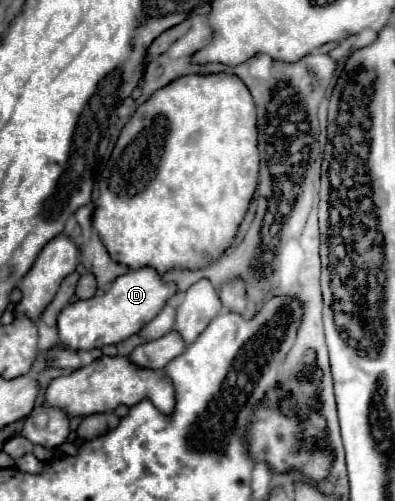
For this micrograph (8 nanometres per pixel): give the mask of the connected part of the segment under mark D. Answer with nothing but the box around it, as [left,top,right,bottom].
[58,267,176,351]

